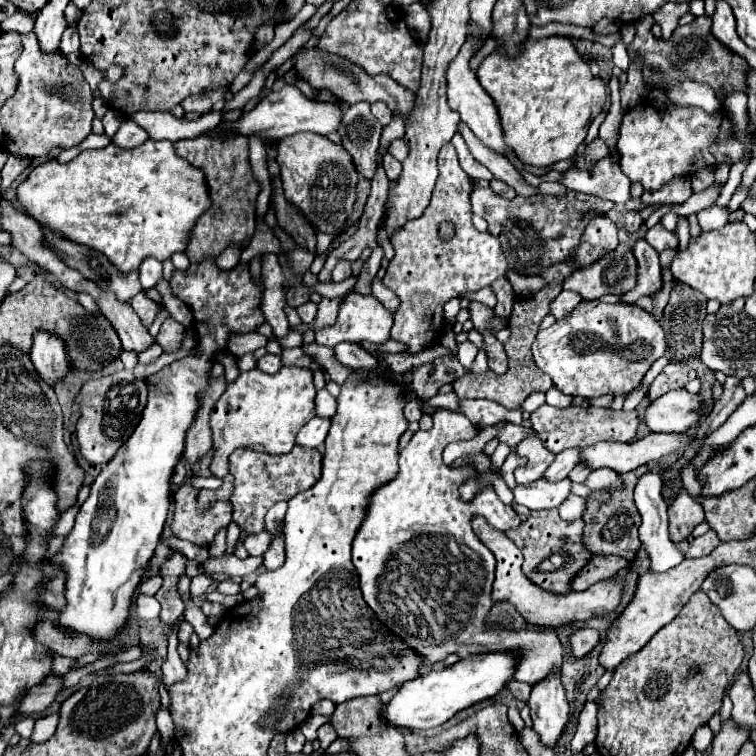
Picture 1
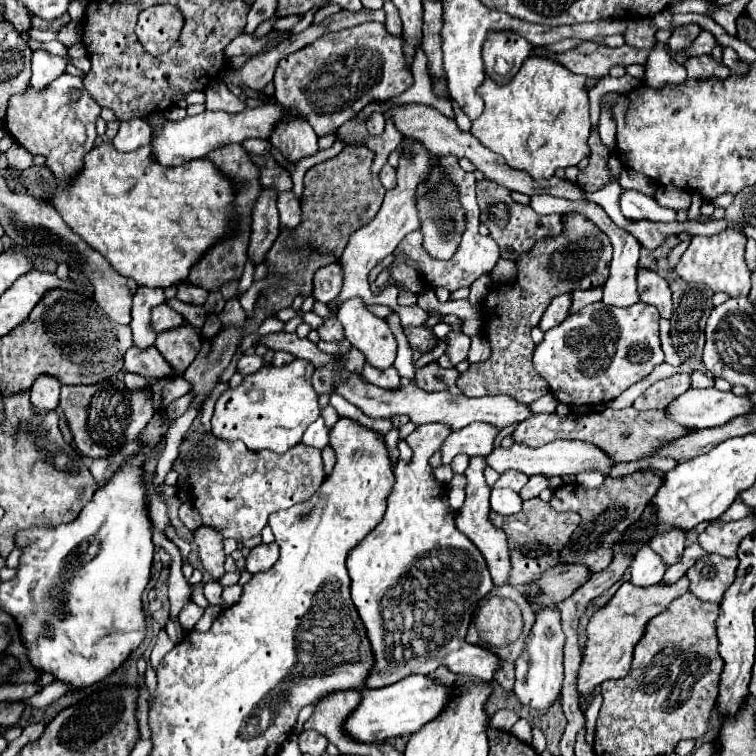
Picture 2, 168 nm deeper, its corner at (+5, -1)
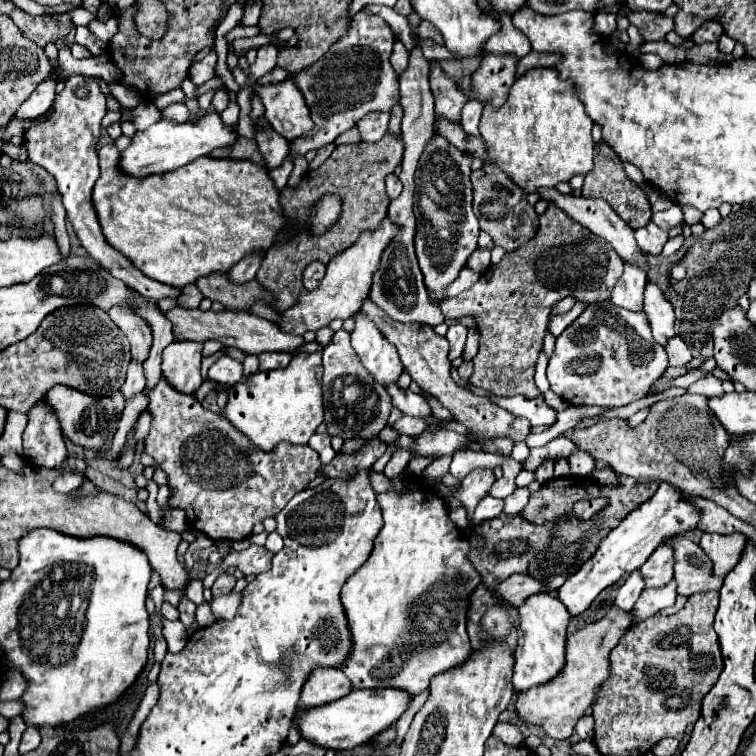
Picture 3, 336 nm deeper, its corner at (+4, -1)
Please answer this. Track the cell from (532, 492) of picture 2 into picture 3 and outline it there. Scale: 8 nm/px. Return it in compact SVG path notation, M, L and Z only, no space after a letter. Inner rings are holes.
M517 488L511 496L505 498L505 508L503 508L503 512L505 512L505 514L519 514L519 512L527 506L529 496L531 496L529 488Z

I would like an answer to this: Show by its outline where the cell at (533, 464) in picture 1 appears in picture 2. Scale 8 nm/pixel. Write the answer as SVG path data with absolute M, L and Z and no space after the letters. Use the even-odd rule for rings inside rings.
M508 470L506 474L502 474L502 476L494 482L494 488L510 488L510 490L516 490L516 492L518 492L526 482L528 482L528 476L526 476L526 474Z

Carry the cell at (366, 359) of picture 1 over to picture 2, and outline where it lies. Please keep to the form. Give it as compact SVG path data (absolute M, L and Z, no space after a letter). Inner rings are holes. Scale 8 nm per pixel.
M370 364L364 366L364 374L366 374L366 380L370 380L372 384L380 386L380 388L398 388L400 386L400 374L396 372L396 368L388 368L388 370L376 370L376 368L370 368Z

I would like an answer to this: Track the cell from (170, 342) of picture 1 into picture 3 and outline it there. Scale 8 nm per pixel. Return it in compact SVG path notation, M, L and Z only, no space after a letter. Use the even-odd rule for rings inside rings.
M171 342L165 350L163 350L163 376L171 382L171 386L175 386L179 392L185 394L193 394L203 378L199 372L201 366L201 350L203 344L201 342Z

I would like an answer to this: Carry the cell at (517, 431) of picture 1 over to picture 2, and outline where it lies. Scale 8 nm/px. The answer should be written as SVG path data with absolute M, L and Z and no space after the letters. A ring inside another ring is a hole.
M472 422L470 426L452 432L446 438L446 442L440 446L442 464L450 464L456 454L488 456L498 432L500 432L498 428L488 426L484 422Z

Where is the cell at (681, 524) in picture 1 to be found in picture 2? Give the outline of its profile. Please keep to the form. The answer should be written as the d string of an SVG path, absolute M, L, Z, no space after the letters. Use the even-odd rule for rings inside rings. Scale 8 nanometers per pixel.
M672 528L670 532L656 534L654 540L650 542L650 548L662 558L662 562L666 562L666 566L672 566L684 554L684 540L686 540L686 532Z

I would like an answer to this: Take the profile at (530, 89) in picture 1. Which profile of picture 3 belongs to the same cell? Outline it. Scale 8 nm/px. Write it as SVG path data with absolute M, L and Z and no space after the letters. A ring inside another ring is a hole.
M531 68L515 80L501 108L483 106L479 132L495 166L529 194L591 170L595 148L591 126L593 120L585 114L575 84L561 82L555 68Z

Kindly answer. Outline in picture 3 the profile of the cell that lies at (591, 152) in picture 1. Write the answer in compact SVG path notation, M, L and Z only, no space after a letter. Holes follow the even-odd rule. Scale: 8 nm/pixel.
M597 142L595 146L595 160L593 160L593 170L585 176L585 184L581 188L583 196L591 196L591 198L603 198L607 200L613 210L631 226L631 228L639 228L645 226L651 220L651 206L649 200L645 196L645 192L627 178L623 166L621 166L621 158L611 150L611 146L607 146L605 142Z

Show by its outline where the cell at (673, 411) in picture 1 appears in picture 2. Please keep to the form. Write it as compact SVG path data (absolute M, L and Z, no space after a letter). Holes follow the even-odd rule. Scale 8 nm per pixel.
M690 388L668 406L668 414L684 426L716 428L736 416L750 414L750 396L734 396L732 392L720 392L716 388Z

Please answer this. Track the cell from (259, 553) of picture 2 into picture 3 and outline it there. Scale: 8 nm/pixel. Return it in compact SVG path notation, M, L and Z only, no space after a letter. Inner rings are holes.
M251 544L243 552L229 552L218 568L204 577L203 586L211 588L219 574L226 572L229 566L239 568L245 576L267 572L271 568L271 560L273 560L273 552L269 552L265 546Z

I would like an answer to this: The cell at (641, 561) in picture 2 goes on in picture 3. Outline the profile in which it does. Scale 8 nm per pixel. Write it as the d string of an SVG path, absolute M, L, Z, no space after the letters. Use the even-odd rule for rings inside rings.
M635 570L629 574L629 578L625 580L625 584L619 588L619 594L615 598L617 606L621 606L623 610L631 610L639 598L639 594L643 592L645 582L643 582L643 574L641 570Z

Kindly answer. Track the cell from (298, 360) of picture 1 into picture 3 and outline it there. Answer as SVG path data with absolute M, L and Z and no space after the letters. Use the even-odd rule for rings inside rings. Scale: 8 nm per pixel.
M263 352L259 354L259 370L275 370L275 368L285 368L291 362L293 354L287 352Z

